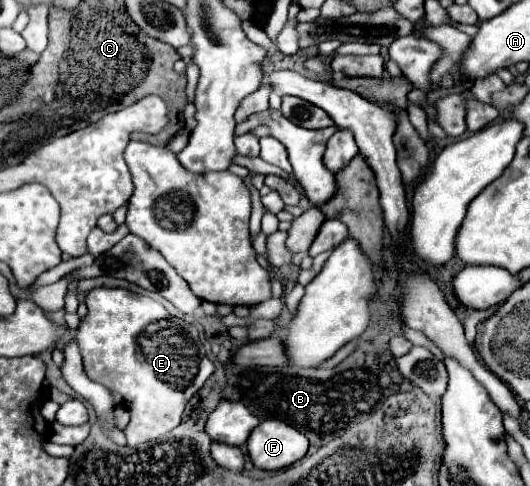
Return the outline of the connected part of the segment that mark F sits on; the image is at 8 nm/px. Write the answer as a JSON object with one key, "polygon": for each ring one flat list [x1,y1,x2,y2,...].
{"polygon":[[263,420,249,436,249,458,257,468,279,470,291,466,307,454,307,438,293,426,279,420]]}

